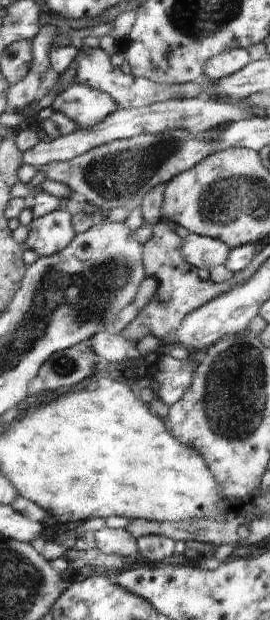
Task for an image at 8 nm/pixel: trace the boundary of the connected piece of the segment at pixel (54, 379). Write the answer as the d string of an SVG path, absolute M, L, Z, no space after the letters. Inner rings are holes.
M87 340L54 354L43 363L39 377L47 391L61 391L61 388L71 385L77 387L83 379L94 376L95 363L95 353Z

